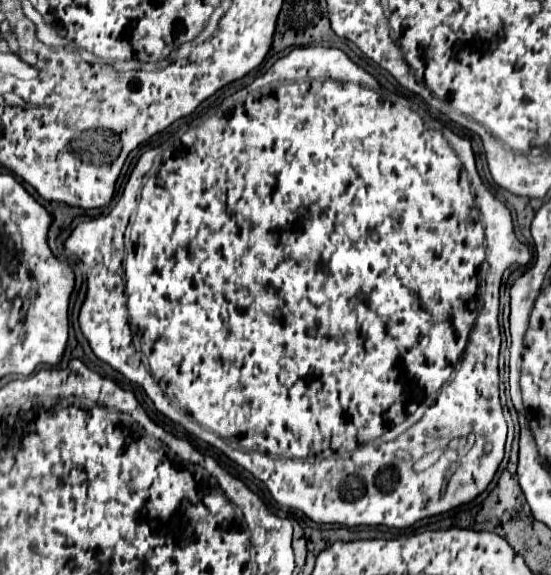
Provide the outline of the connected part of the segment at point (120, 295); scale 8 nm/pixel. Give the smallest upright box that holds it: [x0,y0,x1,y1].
[65,46,533,529]

